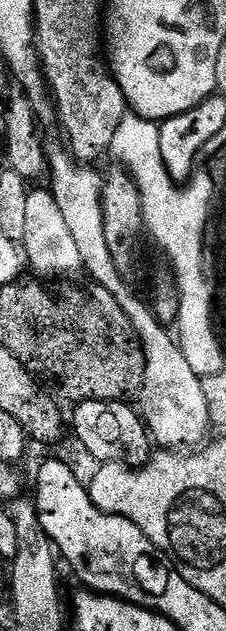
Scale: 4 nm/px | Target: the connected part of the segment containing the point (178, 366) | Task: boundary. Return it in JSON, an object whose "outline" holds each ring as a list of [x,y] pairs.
{"outline":[[[71,151],[56,152],[53,156],[51,153],[46,160],[50,176],[52,172],[50,191],[58,202],[58,210],[62,210],[62,218],[70,229],[74,243],[78,245],[83,271],[88,271],[95,283],[114,294],[118,306],[126,310],[126,318],[130,318],[130,326],[134,326],[138,334],[146,362],[144,385],[138,393],[138,411],[153,441],[164,450],[195,449],[209,439],[210,433],[208,403],[202,390],[202,377],[194,374],[190,362],[186,362],[186,354],[182,354],[177,337],[173,333],[171,336],[168,333],[171,331],[157,320],[155,311],[145,301],[144,305],[128,289],[124,281],[125,273],[117,268],[110,246],[106,244],[102,200],[104,181],[101,173],[96,173],[84,164],[87,163],[81,162]]]}

